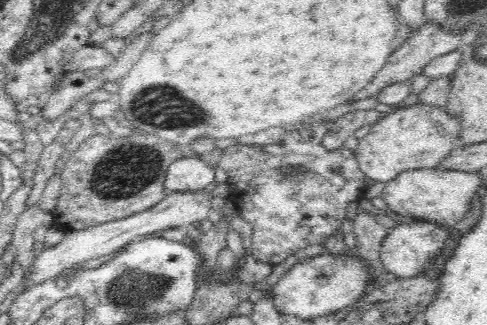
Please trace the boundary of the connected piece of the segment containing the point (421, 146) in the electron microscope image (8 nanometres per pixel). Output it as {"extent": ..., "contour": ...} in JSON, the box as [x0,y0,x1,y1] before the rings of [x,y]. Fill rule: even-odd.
{"extent":[355,103,461,184],"contour":[[[414,103],[400,105],[392,113],[385,114],[374,126],[368,135],[359,139],[358,148],[355,150],[355,159],[360,171],[368,178],[380,181],[384,184],[400,175],[403,171],[434,168],[441,163],[460,143],[461,120],[449,115],[445,107],[436,107],[426,103]]]}

